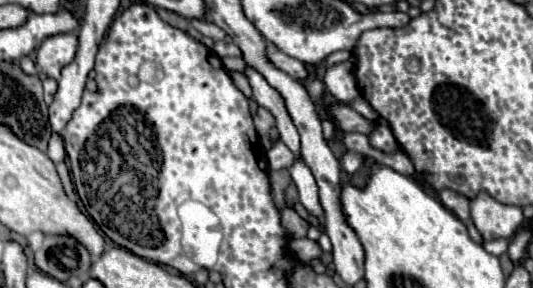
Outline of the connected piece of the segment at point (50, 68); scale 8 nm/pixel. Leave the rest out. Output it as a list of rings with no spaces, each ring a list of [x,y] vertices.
[[[57,34],[53,38],[45,38],[35,56],[37,68],[45,76],[59,80],[61,70],[75,58],[75,50],[77,50],[75,34]]]

